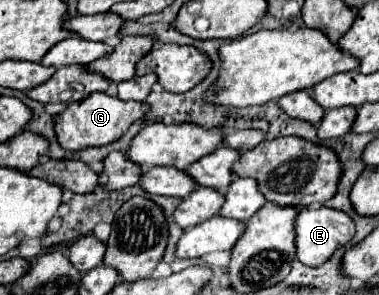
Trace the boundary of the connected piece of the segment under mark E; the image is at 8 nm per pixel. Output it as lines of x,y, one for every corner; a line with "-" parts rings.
326,206
304,208
296,220
296,258
306,266
322,266
338,248
344,248
354,238
354,234
356,224
346,212

